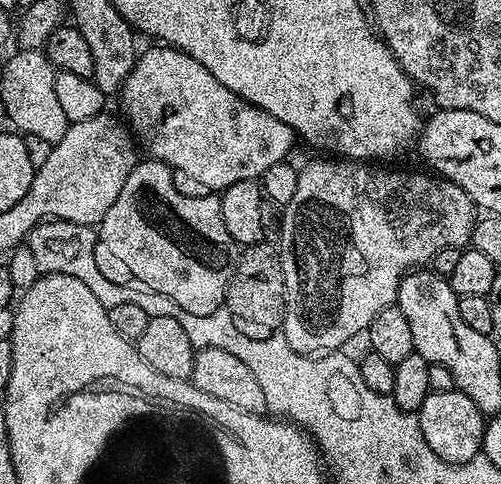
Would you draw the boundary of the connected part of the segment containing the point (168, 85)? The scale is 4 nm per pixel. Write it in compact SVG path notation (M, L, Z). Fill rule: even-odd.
M156 47L148 49L136 58L136 65L130 71L118 92L119 112L130 126L135 140L139 142L149 158L160 161L175 171L181 178L197 181L204 191L222 191L230 183L256 181L263 178L274 163L285 160L292 149L294 134L282 119L274 119L266 111L254 107L246 99L234 95L230 87L222 87L202 63L198 63L181 49Z

